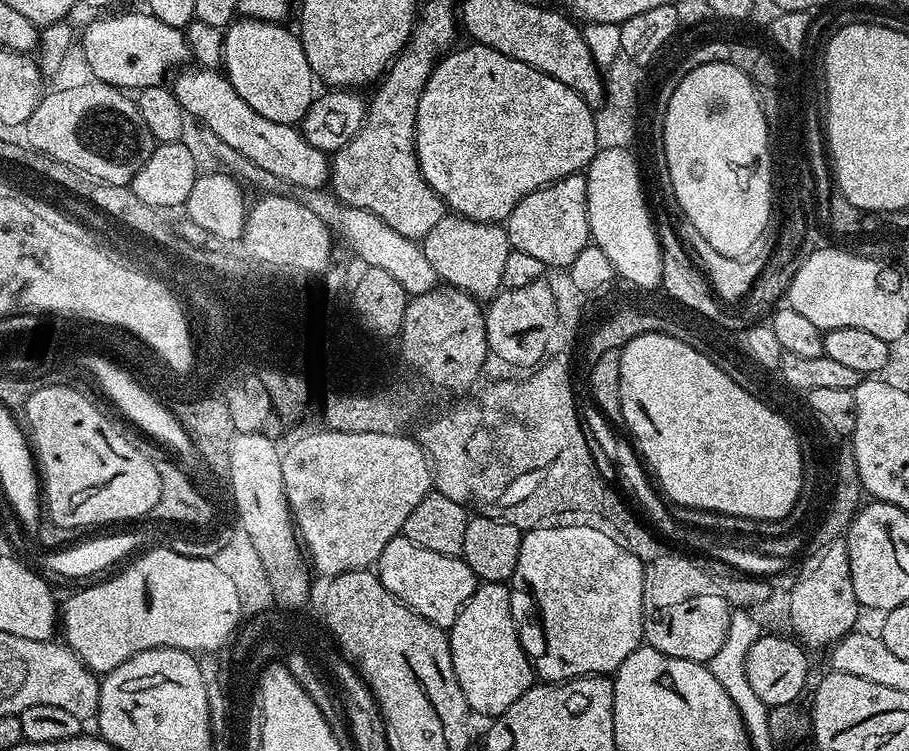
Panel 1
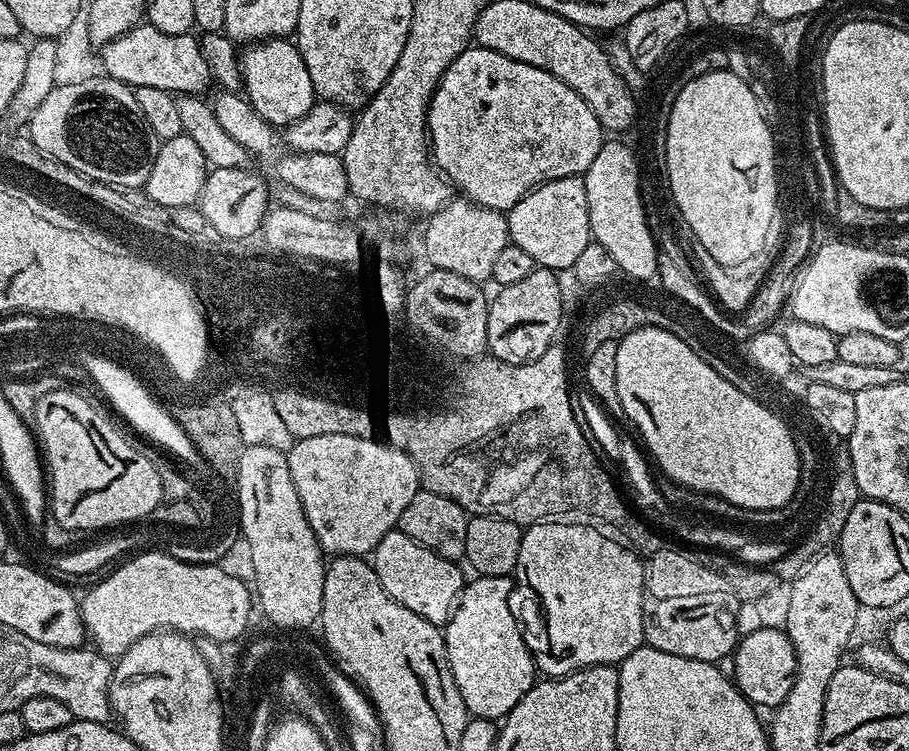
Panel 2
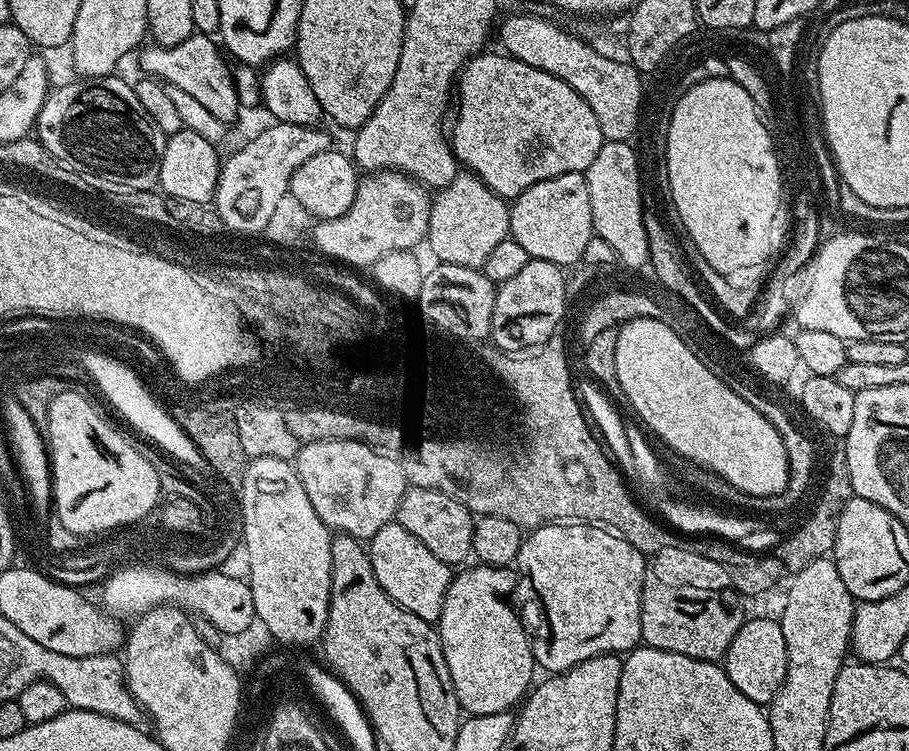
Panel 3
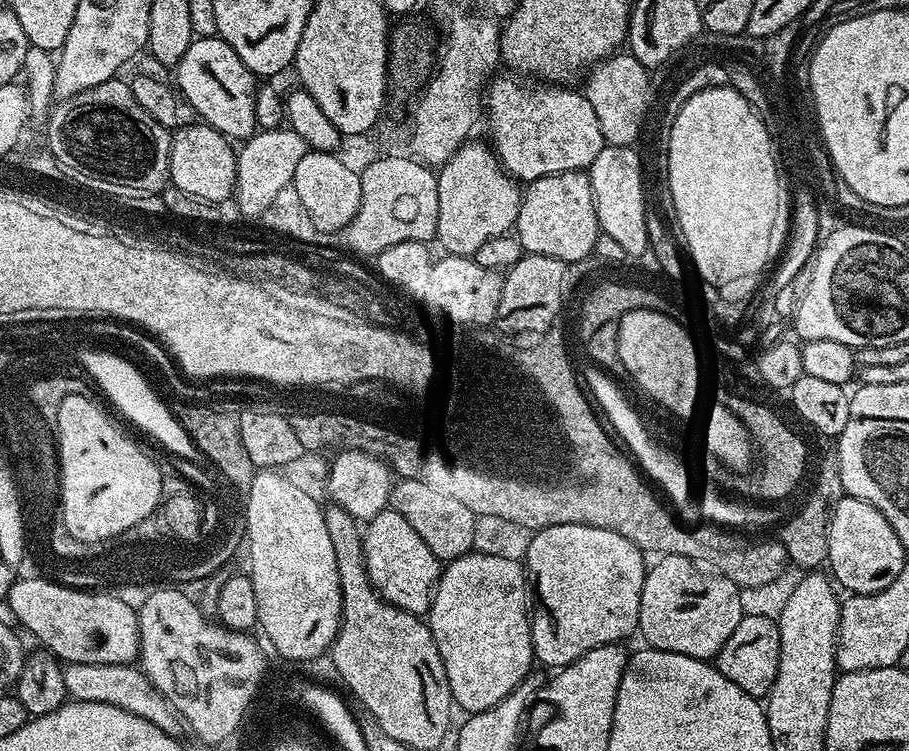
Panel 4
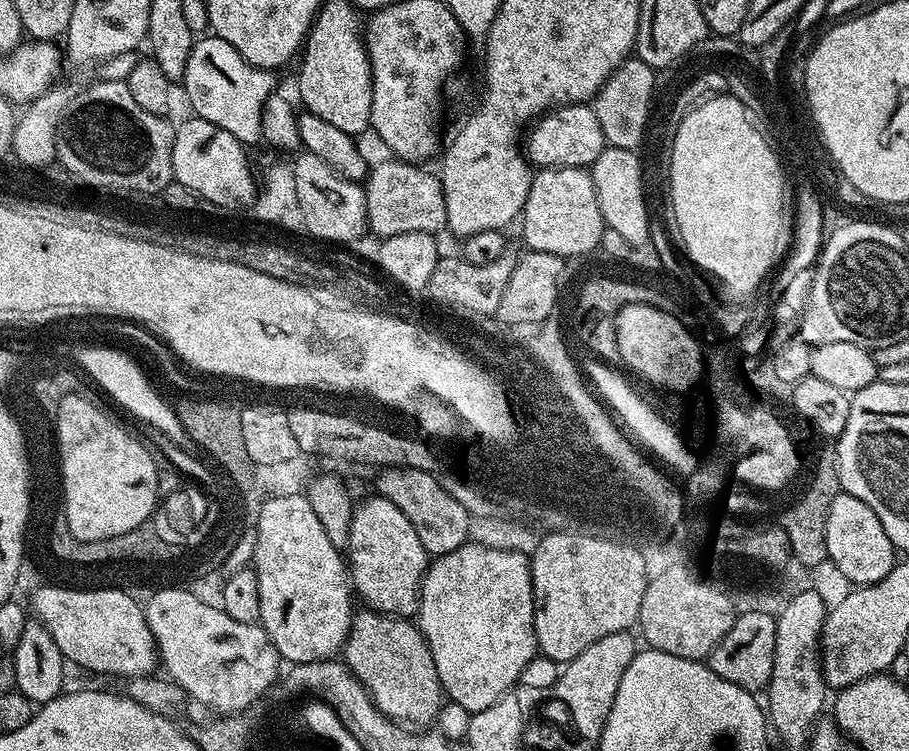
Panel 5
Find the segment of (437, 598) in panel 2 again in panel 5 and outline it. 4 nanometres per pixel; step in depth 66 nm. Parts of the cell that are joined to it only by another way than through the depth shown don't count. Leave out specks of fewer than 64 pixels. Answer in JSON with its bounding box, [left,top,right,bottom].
[346,494,430,617]

